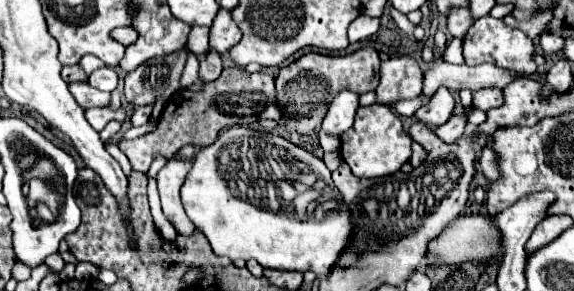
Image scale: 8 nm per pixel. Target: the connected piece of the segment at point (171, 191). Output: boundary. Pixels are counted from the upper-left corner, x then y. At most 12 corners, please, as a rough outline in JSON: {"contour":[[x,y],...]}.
{"contour":[[174,155],[156,175],[162,211],[182,235],[196,229],[180,203],[192,159]]}

